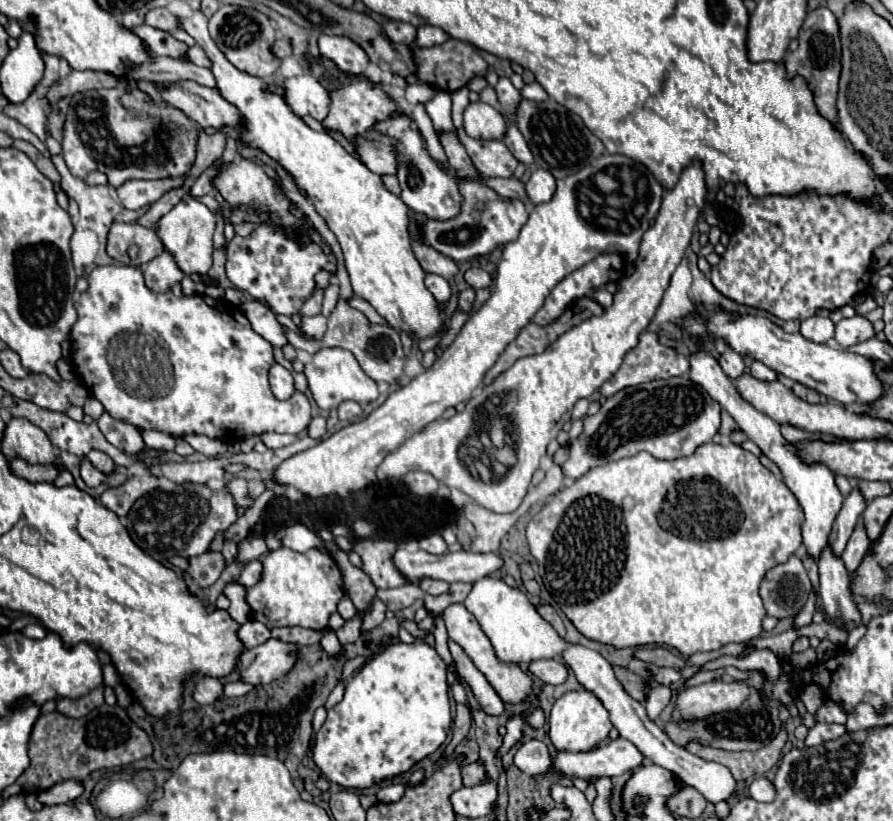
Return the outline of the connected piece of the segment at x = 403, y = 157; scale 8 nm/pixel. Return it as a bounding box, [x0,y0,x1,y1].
[373,113,461,219]

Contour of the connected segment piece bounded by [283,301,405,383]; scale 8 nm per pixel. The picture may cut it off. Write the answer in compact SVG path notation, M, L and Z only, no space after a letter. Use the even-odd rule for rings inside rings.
M345 301L337 303L335 311L329 317L327 333L325 333L325 337L321 341L307 340L285 326L283 326L283 329L288 342L296 350L304 350L314 354L324 347L341 347L341 349L351 351L355 355L355 359L359 361L359 365L363 367L363 371L377 383L381 383L381 381L383 383L395 383L403 375L403 357L405 357L405 353L403 353L403 347L401 347L399 333L395 329L391 329L391 327L369 323L369 319L361 311L349 307Z

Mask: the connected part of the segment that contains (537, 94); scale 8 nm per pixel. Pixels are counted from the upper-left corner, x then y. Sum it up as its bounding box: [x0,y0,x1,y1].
[521,83,547,101]

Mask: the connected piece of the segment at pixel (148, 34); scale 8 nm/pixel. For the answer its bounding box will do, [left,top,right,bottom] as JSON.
[133,25,189,61]

